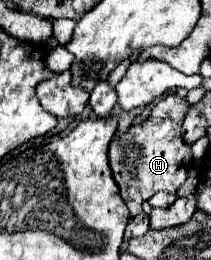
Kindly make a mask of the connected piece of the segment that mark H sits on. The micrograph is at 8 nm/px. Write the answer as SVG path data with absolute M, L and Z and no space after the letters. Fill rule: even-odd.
M167 95L153 107L145 123L129 127L125 135L119 135L111 141L109 157L113 177L123 201L129 207L131 217L141 213L143 201L151 195L159 191L175 193L185 183L187 171L191 169L191 145L181 139L181 123L187 111L189 103L185 101L185 97Z

